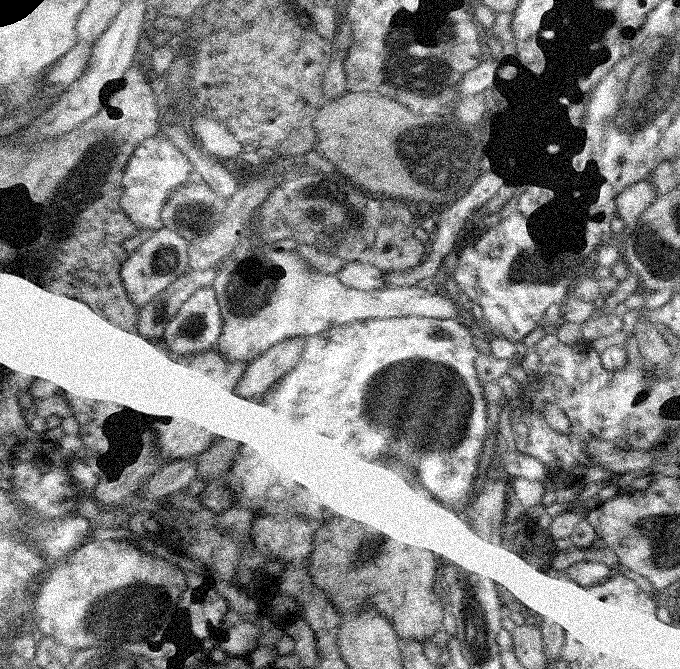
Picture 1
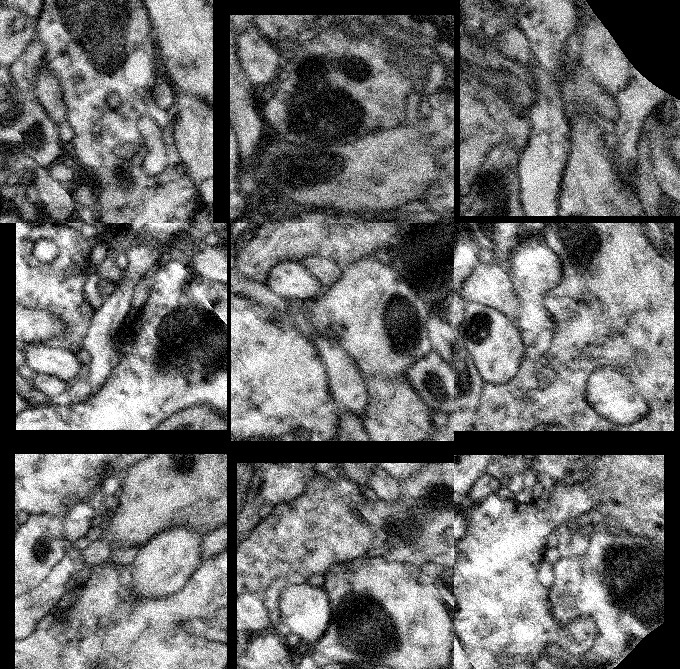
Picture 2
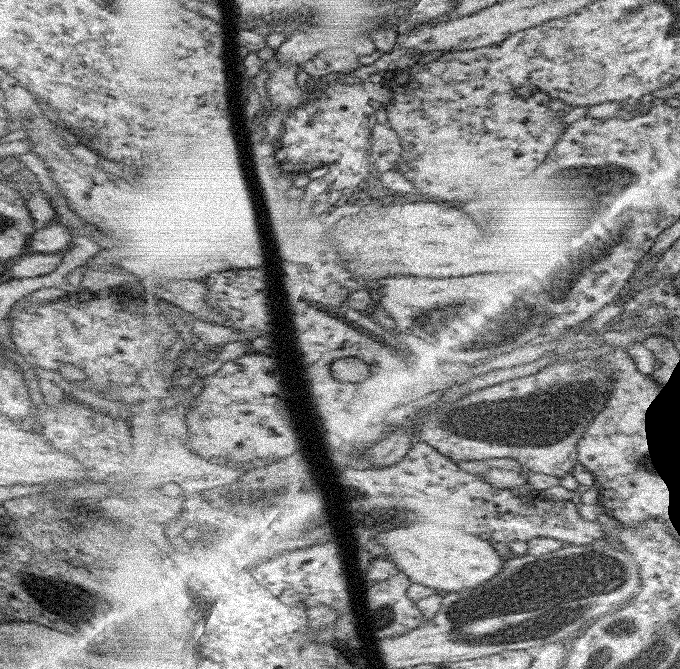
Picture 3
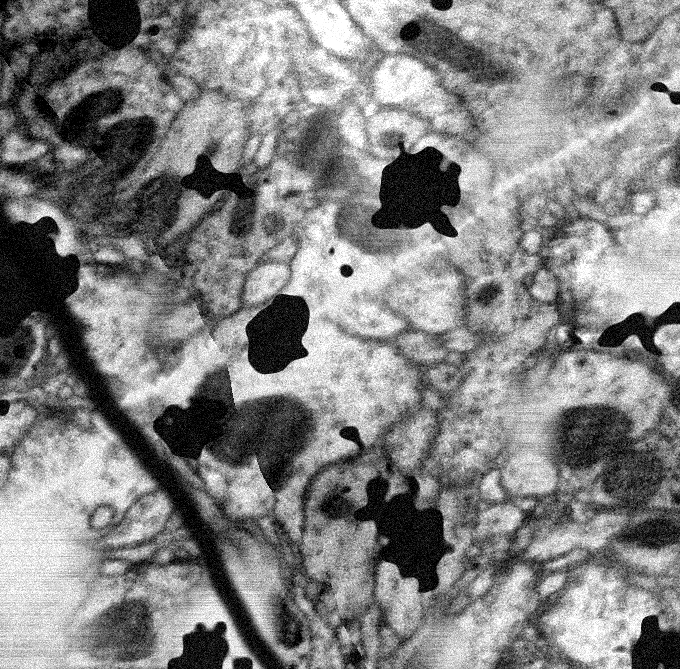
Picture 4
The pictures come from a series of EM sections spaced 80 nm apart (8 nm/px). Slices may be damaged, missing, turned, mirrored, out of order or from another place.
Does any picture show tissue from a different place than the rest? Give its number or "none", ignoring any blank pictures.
3

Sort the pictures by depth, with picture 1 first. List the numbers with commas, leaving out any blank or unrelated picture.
1, 4, 2

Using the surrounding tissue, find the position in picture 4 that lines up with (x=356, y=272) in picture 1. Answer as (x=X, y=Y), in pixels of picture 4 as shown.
(x=272, y=269)

